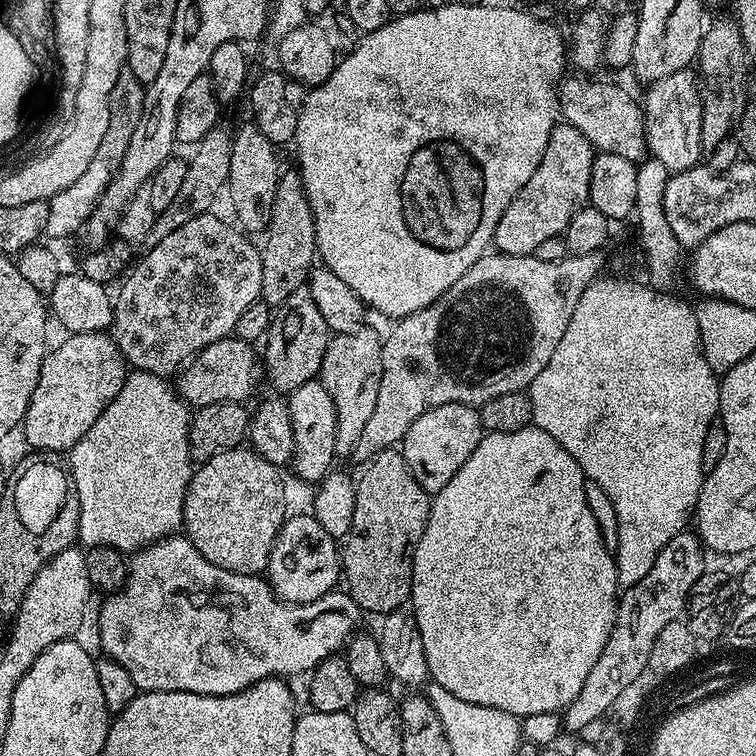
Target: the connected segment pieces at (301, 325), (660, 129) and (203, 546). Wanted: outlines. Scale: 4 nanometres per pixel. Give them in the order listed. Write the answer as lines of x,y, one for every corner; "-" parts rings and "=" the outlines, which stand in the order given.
300,287
279,307
271,317
266,335
263,337
262,368
266,380
280,391
287,394
306,382
317,379
322,366
324,351
328,349
330,333
314,298
308,293
307,287
=
685,70
678,74
670,74
670,78
651,81
647,88
648,93
642,96
642,107
645,120
645,138
650,156
662,162
671,173
697,167
698,161
701,159
700,131
702,130
703,116
702,88
698,83
697,73
=
248,446
222,450
222,454
214,454
214,458
203,461
193,471
192,481
188,483
186,498
184,499
182,532
198,550
198,554
202,554
202,558
206,558
206,562
214,562
214,566
222,566
222,570
230,570
234,574
246,574
247,576
260,576
267,569
270,550
274,546
276,535
279,534
280,528
286,519
286,511
284,512
284,484
280,481
280,472
281,469
277,465
266,462
266,458
262,458

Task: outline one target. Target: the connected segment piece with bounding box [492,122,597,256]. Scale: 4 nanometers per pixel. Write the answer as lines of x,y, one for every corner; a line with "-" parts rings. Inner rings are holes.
565,122
557,123
550,134
550,142
546,142
538,170
534,170
530,182
518,190
510,206
506,206
494,230
492,244
495,251
511,256
531,256
542,242
563,236
570,218
574,218
574,214
578,214
578,210
588,204
590,170
594,166
596,154
597,150
581,130

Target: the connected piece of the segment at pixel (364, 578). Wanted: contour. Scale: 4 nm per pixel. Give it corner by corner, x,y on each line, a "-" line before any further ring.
393,446
383,448
378,455
373,456
371,460
363,465
364,473
358,476
356,480
356,497
354,498
354,522
350,522
350,530
348,535
342,540
342,580
346,585
348,595
354,598
357,609
361,613
364,612
380,612
379,614
387,614
403,609
409,603
412,595
412,559
414,558
414,550
418,546
418,538
422,538
422,530
426,530
426,522
430,514
430,506
432,505
430,493
422,490
422,486
418,486
418,478
414,478
414,474
410,474
410,466
406,466
406,458
403,451
399,447

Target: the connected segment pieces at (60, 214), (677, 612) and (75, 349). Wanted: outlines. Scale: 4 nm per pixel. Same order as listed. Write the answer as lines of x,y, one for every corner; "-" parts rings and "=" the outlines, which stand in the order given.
127,70
118,78
110,102
110,126
106,126
98,154
90,158
90,166
86,166
85,172
78,177
78,182
74,182
74,186
66,186
66,190
59,191
49,200
44,232
47,239
66,238
75,231
77,233
88,220
106,186
114,178
126,154
126,146
130,146
130,134
134,134
134,126
138,126
138,118
142,114
144,90
145,85
140,84
138,78
134,78
=
682,531
670,538
662,550
658,550
658,558
654,558
654,566
650,566
642,582
623,589
616,606
610,638
602,654
598,654
598,662
594,662
590,669
585,685
578,692
578,698
568,704
562,713
562,724
567,731
569,728
574,734
580,734
590,722
604,720
611,713
618,694
638,674
648,670
650,650
658,634
665,629
665,625
685,615
692,588
705,575
704,556
706,549
695,531
=
74,332
44,357
30,406
24,415
22,433
29,449
44,454
67,453
90,430
90,426
114,402
130,371
124,355
111,335
103,332

